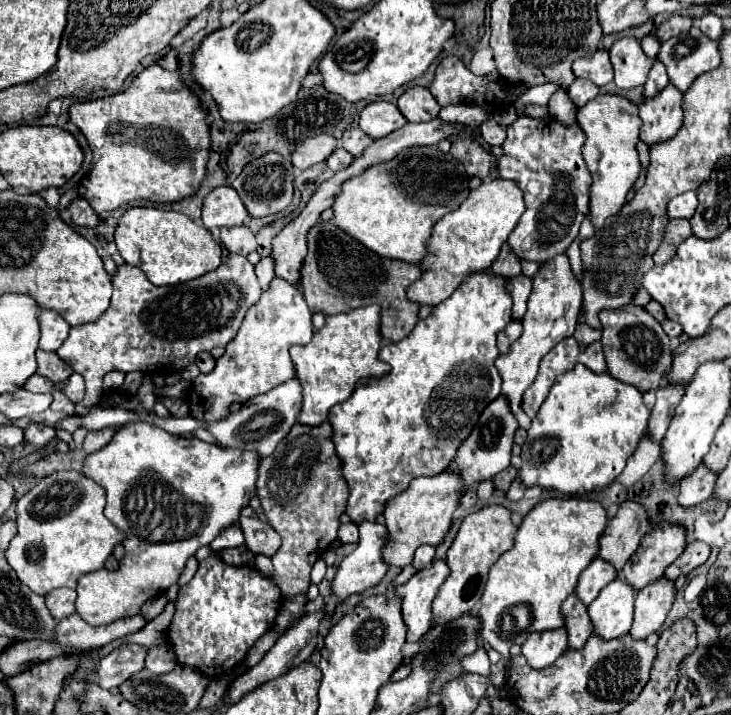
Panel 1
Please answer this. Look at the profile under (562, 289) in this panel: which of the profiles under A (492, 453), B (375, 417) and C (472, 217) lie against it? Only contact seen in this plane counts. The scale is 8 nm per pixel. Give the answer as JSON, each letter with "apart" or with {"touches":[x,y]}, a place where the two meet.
{"A":{"touches":[510,409]},"B":{"touches":[499,373]},"C":"apart"}

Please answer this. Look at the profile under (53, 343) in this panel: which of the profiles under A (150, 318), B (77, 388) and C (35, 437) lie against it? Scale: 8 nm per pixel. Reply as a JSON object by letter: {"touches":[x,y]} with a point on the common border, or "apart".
{"A":{"touches":[64,339]},"B":"apart","C":"apart"}

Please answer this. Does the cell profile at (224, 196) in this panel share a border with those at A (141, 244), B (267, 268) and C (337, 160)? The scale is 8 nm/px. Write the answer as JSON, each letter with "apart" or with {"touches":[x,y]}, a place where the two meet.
{"A":{"touches":[204,226]},"B":"apart","C":"apart"}

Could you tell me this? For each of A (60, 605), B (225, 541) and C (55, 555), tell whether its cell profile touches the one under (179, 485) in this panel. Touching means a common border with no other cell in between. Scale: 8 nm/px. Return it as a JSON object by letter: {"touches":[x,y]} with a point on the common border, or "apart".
{"A":{"touches":[75,600]},"B":{"touches":[221,530]},"C":{"touches":[104,505]}}

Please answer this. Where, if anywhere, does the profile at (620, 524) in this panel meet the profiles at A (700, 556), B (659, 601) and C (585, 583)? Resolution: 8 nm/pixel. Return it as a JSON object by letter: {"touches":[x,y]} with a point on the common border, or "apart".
{"A":"apart","B":"apart","C":{"touches":[609,563]}}

